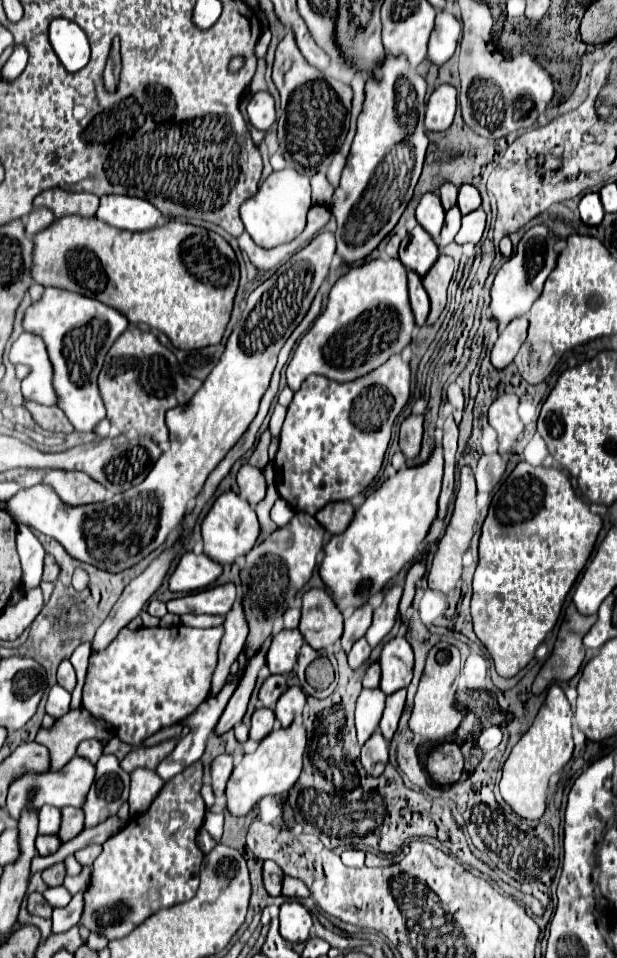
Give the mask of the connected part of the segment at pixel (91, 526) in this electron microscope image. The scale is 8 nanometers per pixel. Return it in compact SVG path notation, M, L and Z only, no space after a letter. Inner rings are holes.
M319 232L307 248L301 248L295 254L297 258L293 256L275 276L267 278L249 294L247 306L253 306L253 310L249 312L243 328L227 338L225 352L205 378L201 390L197 390L189 404L181 408L181 414L179 408L167 412L171 448L161 454L153 470L139 486L113 496L109 502L103 502L103 506L89 504L73 508L63 504L53 488L37 484L7 500L7 508L13 512L17 522L51 536L67 550L69 556L107 572L123 572L161 546L169 532L179 528L187 502L201 492L207 476L225 458L229 448L237 444L257 414L261 396L265 394L277 364L277 354L309 310L329 272L333 254L335 236L331 232ZM263 320L269 324L263 326Z

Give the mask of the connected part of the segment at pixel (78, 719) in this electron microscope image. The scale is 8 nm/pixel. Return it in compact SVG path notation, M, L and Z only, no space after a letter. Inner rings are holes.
M83 708L69 710L61 720L53 724L53 728L41 728L35 742L46 746L51 756L51 772L60 770L75 756L77 744L81 740L97 739L110 740L114 735L112 726L105 720L93 718Z

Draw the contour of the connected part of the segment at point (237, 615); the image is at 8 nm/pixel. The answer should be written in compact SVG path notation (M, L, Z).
M237 600L233 604L231 612L225 616L223 626L225 626L225 636L221 640L219 662L217 662L217 668L213 672L213 680L211 680L211 696L217 696L221 692L221 688L225 686L225 682L227 682L227 678L231 674L229 668L237 660L237 656L241 654L245 638L247 638L247 632L249 632L241 600Z

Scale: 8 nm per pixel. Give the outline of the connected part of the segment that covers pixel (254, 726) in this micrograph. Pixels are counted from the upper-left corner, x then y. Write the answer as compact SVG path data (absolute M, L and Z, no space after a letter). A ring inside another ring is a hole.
M257 708L251 716L249 738L257 742L263 740L273 730L273 724L275 724L275 712L271 708Z

